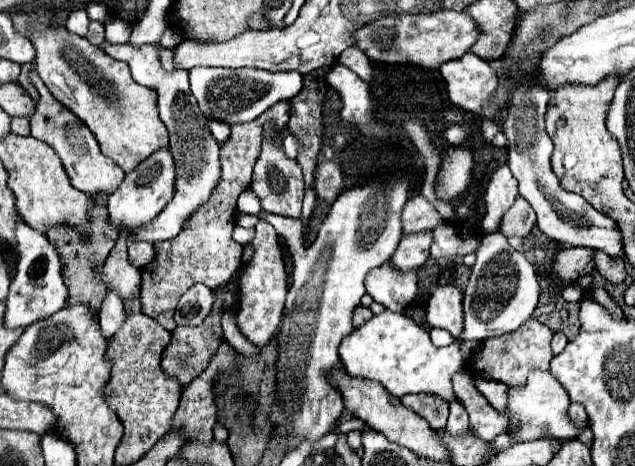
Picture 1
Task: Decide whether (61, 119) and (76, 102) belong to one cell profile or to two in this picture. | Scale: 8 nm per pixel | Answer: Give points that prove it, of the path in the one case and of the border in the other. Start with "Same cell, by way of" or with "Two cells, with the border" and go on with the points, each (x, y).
Two cells, with the border (43, 81), (50, 90), (50, 93), (56, 98), (56, 101), (59, 101), (68, 111), (76, 115), (90, 129), (96, 140)

